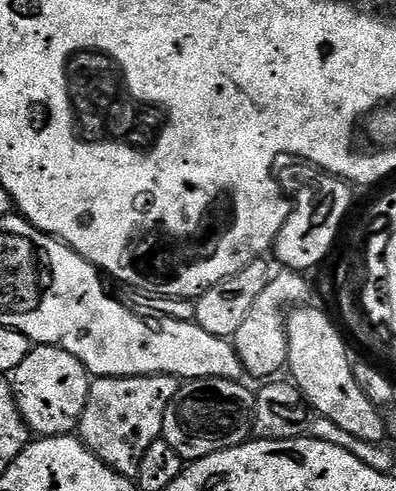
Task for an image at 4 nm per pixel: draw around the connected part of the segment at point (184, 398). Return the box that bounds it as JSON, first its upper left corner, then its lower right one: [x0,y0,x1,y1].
[163,380,256,462]

